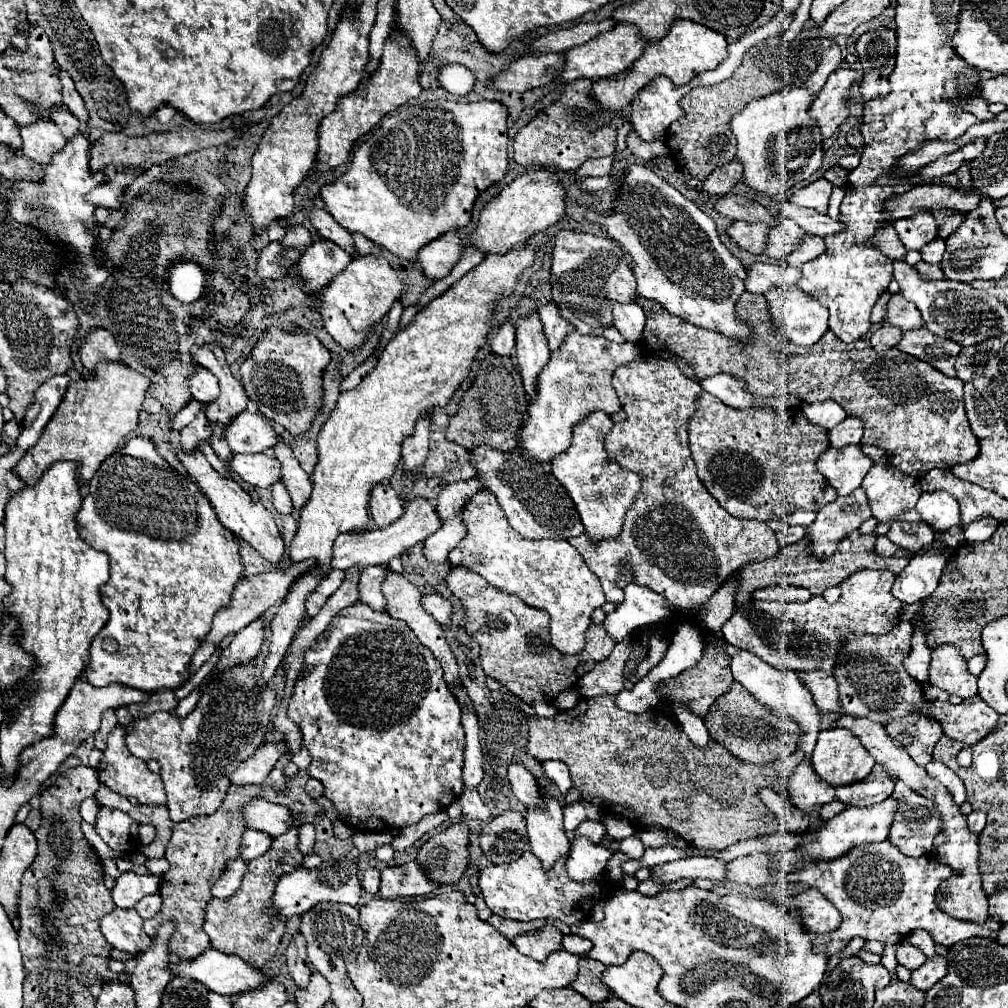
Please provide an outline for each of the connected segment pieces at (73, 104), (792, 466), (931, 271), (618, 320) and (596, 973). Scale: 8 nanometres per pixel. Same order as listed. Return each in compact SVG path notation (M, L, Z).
M59 70L59 78L63 84L63 104L75 118L79 118L81 122L87 122L87 108L83 104L83 98L75 90L75 84L71 82L69 74L65 74L65 70Z
M703 392L689 420L689 448L699 480L731 516L779 520L793 510L817 512L837 498L831 484L815 468L817 458L829 448L829 436L821 426L811 424L801 410L735 410Z
M919 262L919 264L915 266L915 270L919 272L919 276L921 276L923 280L939 280L939 278L943 278L943 272L941 272L939 264L925 264L925 262Z
M637 302L615 304L613 318L615 318L613 326L625 336L627 342L635 342L635 344L641 342L643 328L645 328L645 314Z
M587 956L580 957L578 965L577 980L571 982L569 988L585 996L589 1002L603 1002L611 998L611 990L607 990L607 986L603 986L603 980L601 980L605 966Z

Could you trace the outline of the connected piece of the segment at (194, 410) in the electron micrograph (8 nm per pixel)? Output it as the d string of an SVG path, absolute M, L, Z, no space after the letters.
M193 400L193 402L189 402L175 418L171 418L171 422L169 422L169 426L171 428L175 428L175 430L181 430L183 426L187 426L187 424L191 424L193 422L193 418L199 414L203 410L203 404L201 402L197 402L197 400Z

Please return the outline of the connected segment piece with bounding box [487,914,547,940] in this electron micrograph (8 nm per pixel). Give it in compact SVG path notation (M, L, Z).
M493 914L487 922L489 922L493 928L497 928L507 940L513 940L513 938L517 938L517 936L521 936L521 934L537 932L537 930L541 930L541 928L547 924L547 920L517 922L517 920L509 920L509 918L499 918L499 916L495 916L495 914Z

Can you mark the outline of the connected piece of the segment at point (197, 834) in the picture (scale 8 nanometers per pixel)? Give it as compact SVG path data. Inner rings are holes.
M231 784L227 798L223 800L221 808L213 816L189 818L173 826L173 836L165 852L169 870L163 876L161 890L159 890L163 898L163 908L155 918L145 920L143 924L145 932L149 936L155 936L157 928L165 920L175 922L175 934L169 940L171 954L177 954L181 958L197 958L199 954L211 948L211 942L207 934L203 932L205 910L207 910L207 904L211 902L211 886L219 880L219 874L223 874L223 870L227 868L227 862L239 858L241 836L247 830L247 826L243 826L243 818L239 818L239 806L259 796L261 796L261 786Z

